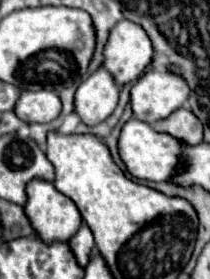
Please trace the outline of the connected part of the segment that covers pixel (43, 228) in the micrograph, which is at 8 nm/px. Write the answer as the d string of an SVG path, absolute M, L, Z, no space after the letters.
M33 178L27 184L25 214L31 220L37 236L45 242L71 240L81 226L81 214L75 202L55 190L53 182Z

